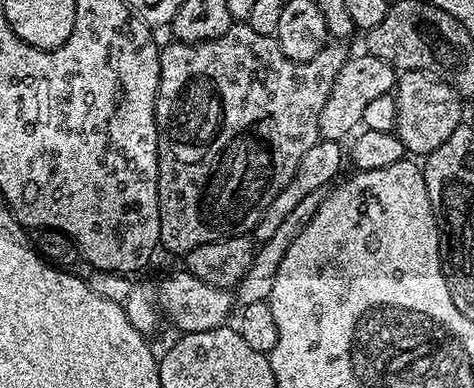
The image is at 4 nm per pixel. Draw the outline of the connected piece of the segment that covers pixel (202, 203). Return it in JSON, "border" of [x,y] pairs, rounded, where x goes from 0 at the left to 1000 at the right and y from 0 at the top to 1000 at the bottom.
{"border":[[[492,62],[492,64],[489,64],[489,70],[487,70],[487,72],[483,72],[483,75],[481,75],[481,77],[479,77],[479,80],[477,80],[477,82],[468,82],[468,93],[460,93],[460,95],[458,95],[458,98],[454,98],[454,101],[451,101],[451,103],[435,103],[435,106],[432,106],[432,108],[407,108],[407,111],[401,111],[401,108],[376,108],[376,106],[369,106],[369,103],[363,103],[363,106],[357,106],[357,111],[359,111],[359,113],[357,113],[357,119],[354,119],[354,121],[352,121],[352,119],[350,119],[350,116],[348,116],[348,119],[346,119],[346,121],[344,121],[344,126],[340,126],[340,134],[338,134],[338,214],[335,214],[335,216],[333,216],[333,237],[331,237],[331,240],[329,240],[329,358],[331,358],[331,361],[333,361],[333,515],[335,515],[335,518],[338,518],[338,634],[340,634],[340,637],[344,637],[344,642],[348,642],[348,639],[350,639],[350,642],[354,642],[354,644],[357,644],[357,649],[359,649],[359,652],[363,652],[363,655],[380,655],[380,660],[392,660],[392,657],[397,657],[397,652],[399,652],[399,649],[401,649],[401,647],[403,647],[403,644],[407,644],[407,642],[409,642],[409,639],[418,639],[418,629],[443,629],[443,626],[445,626],[445,624],[449,624],[449,621],[451,621],[451,619],[468,619],[468,616],[470,616],[470,613],[502,613],[502,611],[508,611],[508,608],[523,608],[523,606],[530,606],[530,603],[532,603],[532,601],[534,601],[534,595],[538,595],[538,588],[540,588],[540,582],[542,582],[542,580],[544,580],[544,575],[549,575],[549,570],[551,570],[551,567],[553,567],[553,557],[555,557],[555,554],[557,554],[557,549],[559,549],[559,546],[561,546],[561,536],[570,536],[570,526],[572,526],[572,523],[574,523],[574,518],[578,518],[578,515],[580,515],[580,510],[582,510],[582,508],[584,508],[584,505],[586,505],[586,495],[595,495],[595,492],[597,492],[597,490],[599,490],[599,487],[601,487],[601,485],[603,485],[603,474],[612,474],[612,464],[614,464],[614,461],[616,461],[616,456],[618,456],[618,454],[620,454],[620,443],[622,443],[622,441],[624,441],[624,436],[627,436],[627,433],[629,433],[629,423],[631,423],[631,420],[633,420],[633,415],[635,415],[635,412],[637,412],[637,402],[646,402],[646,392],[654,392],[654,381],[662,381],[662,371],[665,371],[665,369],[667,369],[667,366],[671,366],[671,363],[677,363],[677,353],[675,353],[675,332],[673,332],[673,330],[671,330],[671,304],[673,304],[673,302],[675,302],[675,299],[679,299],[679,278],[688,278],[688,258],[696,258],[696,227],[705,227],[705,206],[713,206],[713,186],[722,186],[722,165],[730,165],[730,162],[732,162],[732,160],[734,160],[734,155],[736,155],[736,147],[738,147],[738,131],[734,131],[734,129],[732,129],[732,124],[730,124],[730,121],[726,121],[726,119],[732,119],[732,116],[728,116],[728,111],[726,111],[726,108],[724,108],[724,106],[717,106],[717,103],[700,103],[700,106],[694,106],[694,111],[692,111],[692,116],[688,116],[688,119],[684,119],[684,121],[681,121],[681,124],[679,124],[679,134],[671,134],[671,144],[662,144],[662,147],[660,147],[660,149],[656,149],[656,155],[652,155],[652,160],[622,160],[622,157],[620,157],[620,155],[612,155],[612,152],[610,152],[610,149],[608,149],[608,147],[605,147],[605,144],[603,144],[603,134],[595,134],[595,124],[593,124],[593,121],[591,121],[591,119],[589,119],[589,116],[586,116],[586,111],[584,111],[584,108],[582,108],[582,103],[580,103],[580,95],[576,95],[576,90],[570,90],[570,88],[555,88],[555,85],[553,85],[553,82],[536,82],[536,72],[527,72],[527,70],[525,70],[525,67],[521,67],[521,64],[519,64],[519,62]]]}

